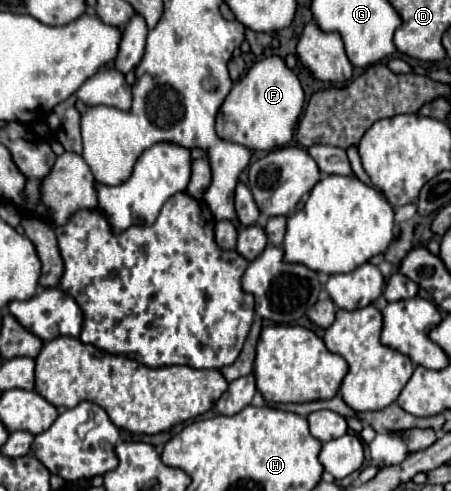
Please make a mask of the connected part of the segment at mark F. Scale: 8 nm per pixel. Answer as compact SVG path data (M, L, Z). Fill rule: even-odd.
M266 57L250 67L248 73L230 89L220 107L220 115L216 117L216 135L224 141L244 145L250 151L272 151L284 147L292 139L302 107L304 91L298 77L280 57Z

